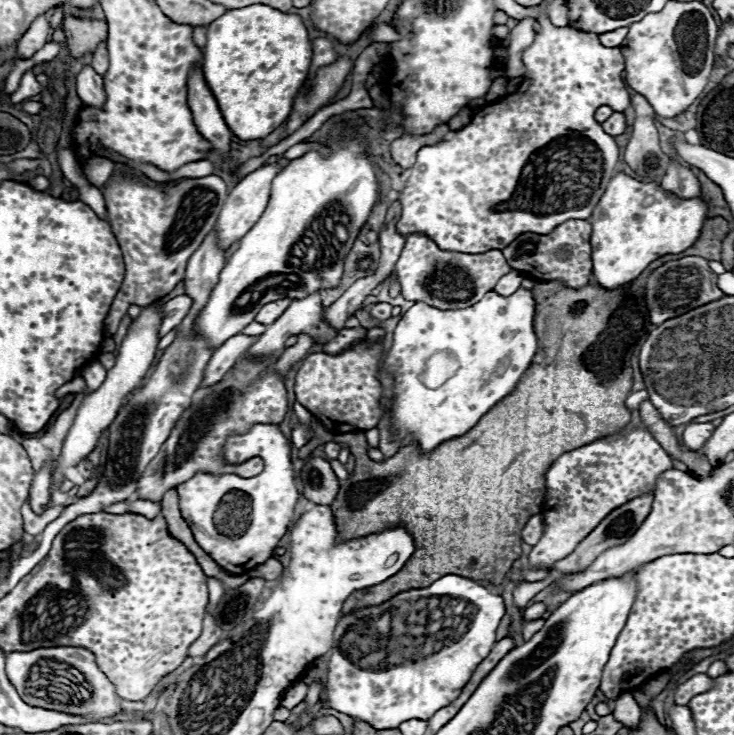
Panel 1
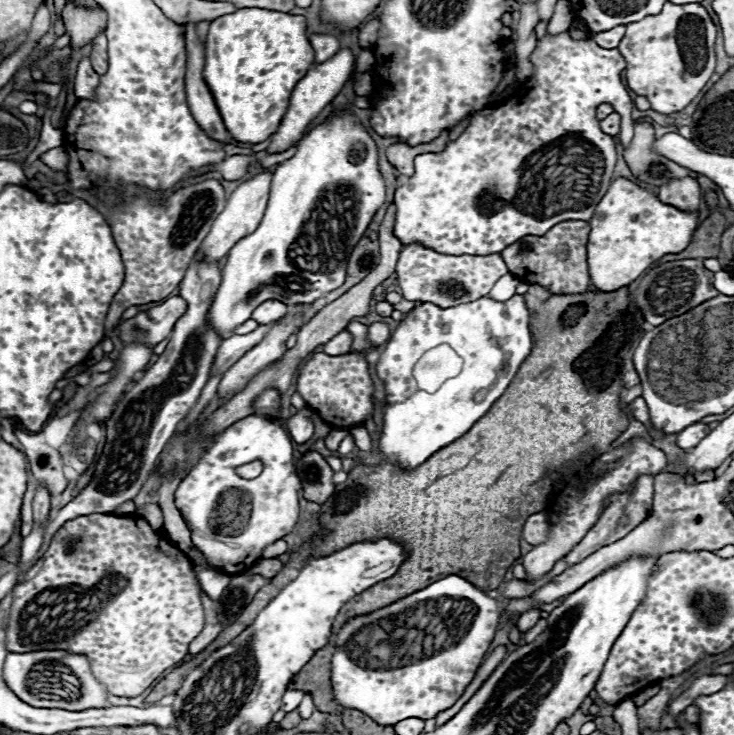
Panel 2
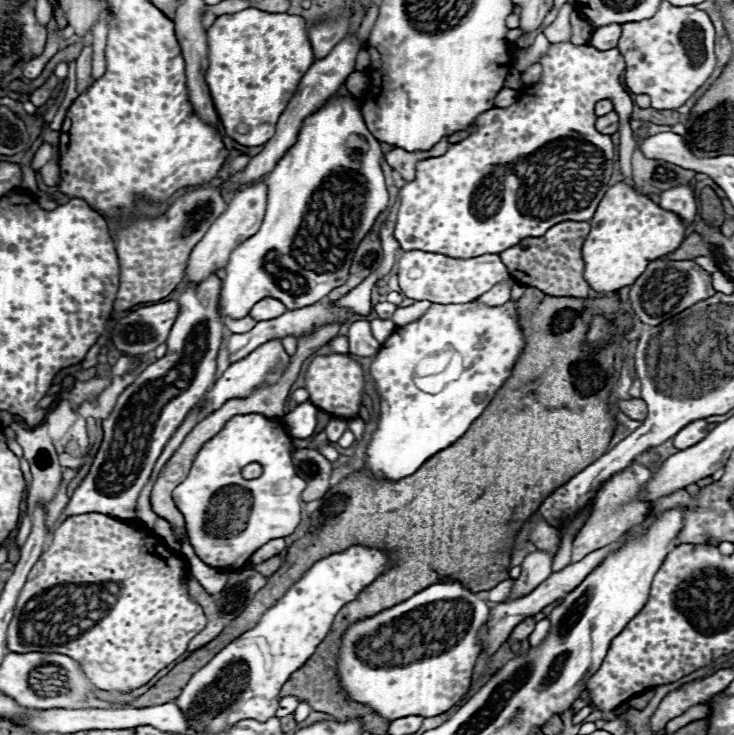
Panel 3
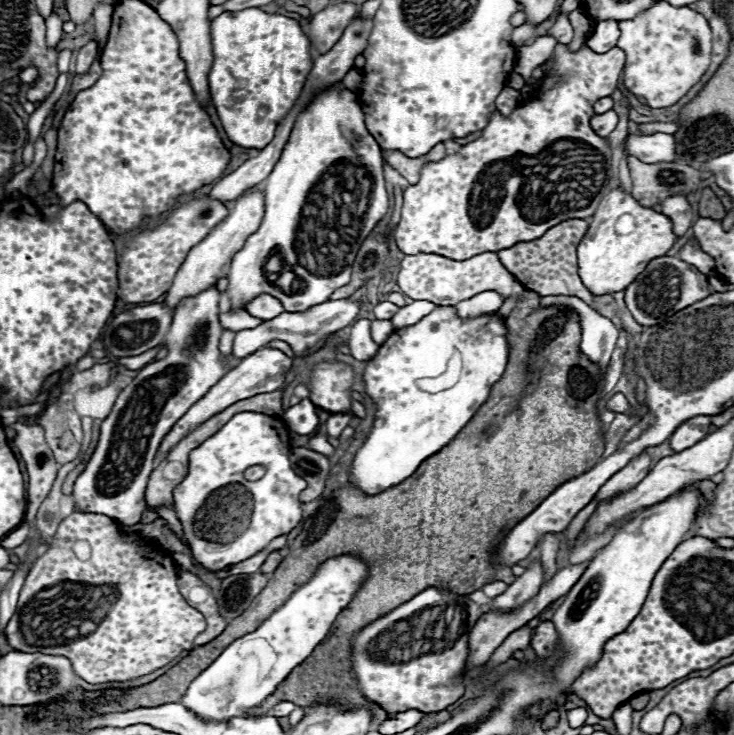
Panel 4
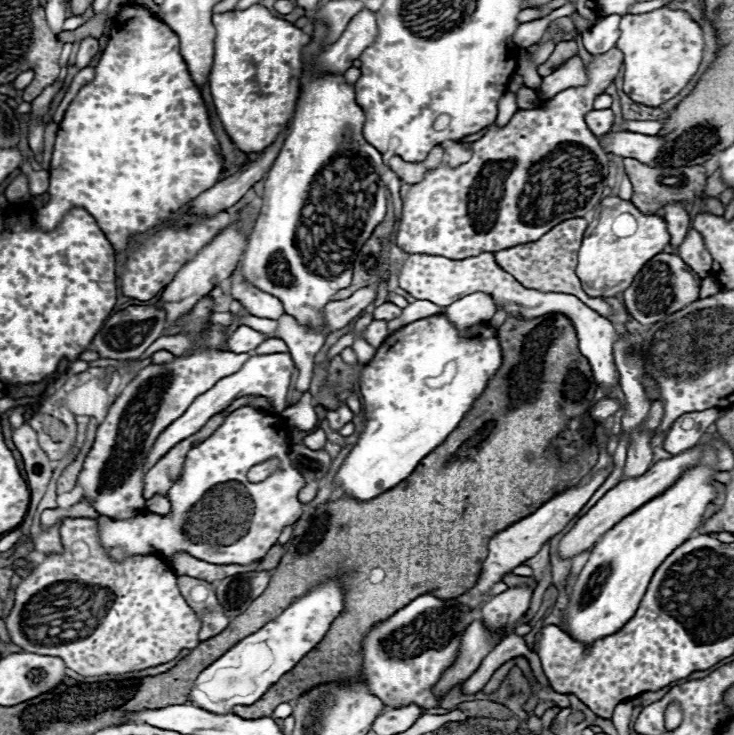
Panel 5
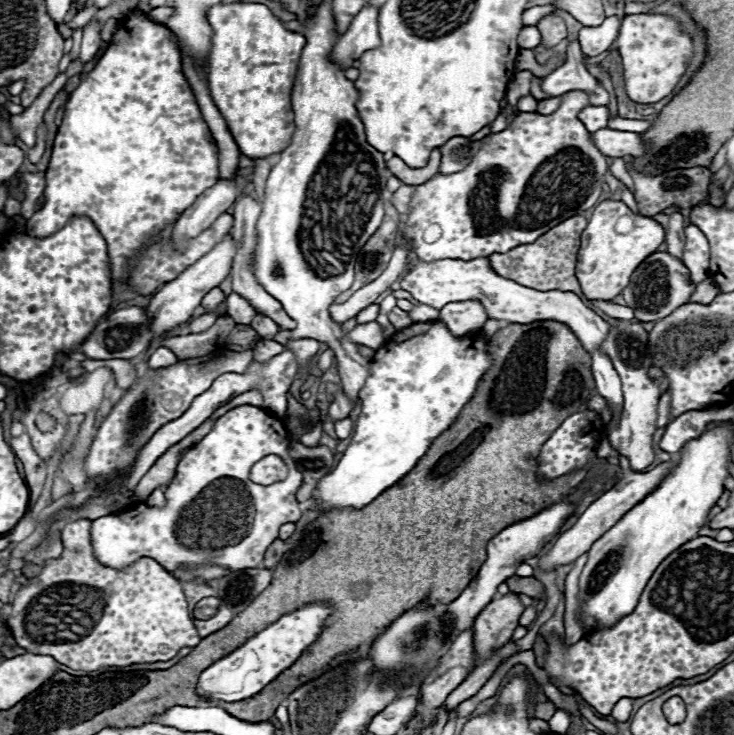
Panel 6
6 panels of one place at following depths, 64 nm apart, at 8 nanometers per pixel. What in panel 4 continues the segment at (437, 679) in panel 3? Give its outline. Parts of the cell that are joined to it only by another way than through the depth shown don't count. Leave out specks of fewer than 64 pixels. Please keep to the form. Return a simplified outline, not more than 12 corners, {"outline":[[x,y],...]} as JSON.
{"outline":[[428,588],[360,630],[362,696],[388,714],[464,694],[482,606]]}

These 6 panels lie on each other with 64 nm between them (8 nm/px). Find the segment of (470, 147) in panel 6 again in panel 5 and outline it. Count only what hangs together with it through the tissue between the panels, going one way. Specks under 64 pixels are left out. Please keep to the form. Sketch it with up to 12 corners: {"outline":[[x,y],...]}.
{"outline":[[452,142],[444,154],[446,164],[456,166],[468,162],[472,150],[468,142]]}

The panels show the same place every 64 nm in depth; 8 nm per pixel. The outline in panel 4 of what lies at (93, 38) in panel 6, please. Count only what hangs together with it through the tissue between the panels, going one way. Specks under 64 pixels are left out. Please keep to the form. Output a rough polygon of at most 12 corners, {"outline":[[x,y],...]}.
{"outline":[[90,40],[76,58],[76,72],[84,74],[98,54],[98,44]]}

